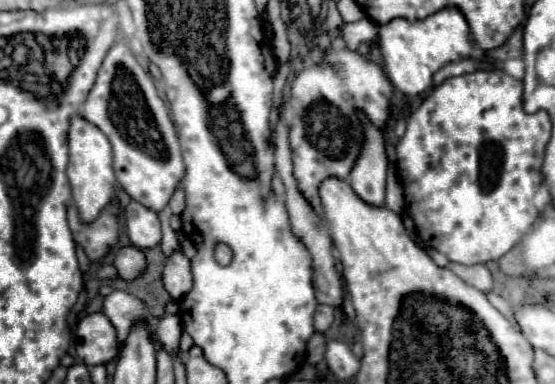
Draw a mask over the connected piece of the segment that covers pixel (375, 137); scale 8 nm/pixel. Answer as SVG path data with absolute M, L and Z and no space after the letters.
M359 112L359 118L363 122L363 146L349 174L349 182L361 200L375 206L383 206L385 172L387 172L387 162L389 162L385 154L383 132L381 128L371 124L361 112Z

